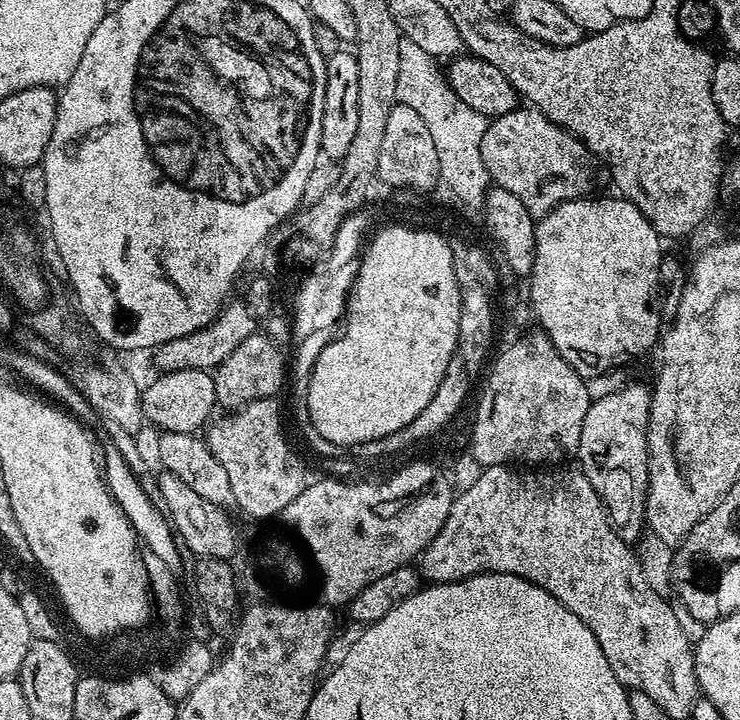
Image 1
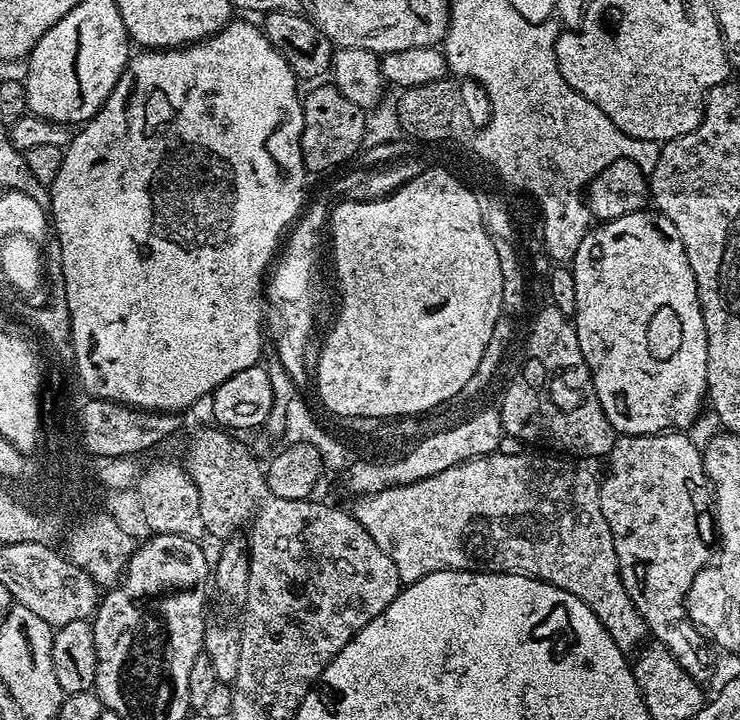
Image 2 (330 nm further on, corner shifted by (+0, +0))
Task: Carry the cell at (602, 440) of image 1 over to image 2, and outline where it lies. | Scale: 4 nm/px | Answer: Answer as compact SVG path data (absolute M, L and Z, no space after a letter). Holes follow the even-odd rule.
M680 430L655 432L649 436L621 435L611 452L608 453L606 463L608 463L608 477L603 477L600 480L600 505L602 506L602 514L606 514L606 522L610 526L610 534L612 535L614 550L620 567L620 577L626 586L626 594L630 594L638 614L642 614L649 633L654 639L662 642L662 646L666 646L666 650L670 650L670 654L674 654L678 666L682 666L682 670L686 670L686 674L690 674L698 681L703 681L705 679L704 675L708 672L708 664L700 657L700 644L696 641L698 632L697 629L693 628L692 622L688 618L688 591L690 590L690 582L694 582L694 574L698 574L698 570L702 570L708 564L713 563L714 545L718 540L718 529L714 519L714 493L712 485L708 482L708 475L704 472L704 457L701 449L698 444L696 448L695 442L688 437L688 434Z

